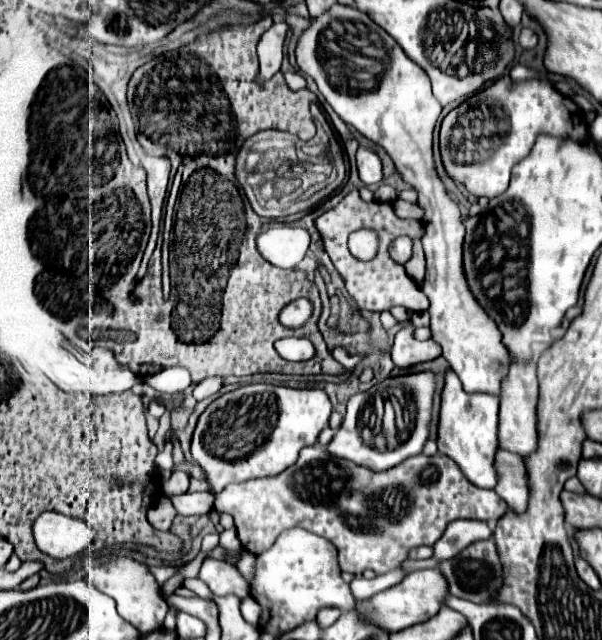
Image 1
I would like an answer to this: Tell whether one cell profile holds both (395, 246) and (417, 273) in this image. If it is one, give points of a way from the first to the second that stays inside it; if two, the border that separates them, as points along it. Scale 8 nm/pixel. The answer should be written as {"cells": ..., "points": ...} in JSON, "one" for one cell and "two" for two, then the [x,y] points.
{"cells":"two","points":[[403,265],[412,256],[412,238]]}

